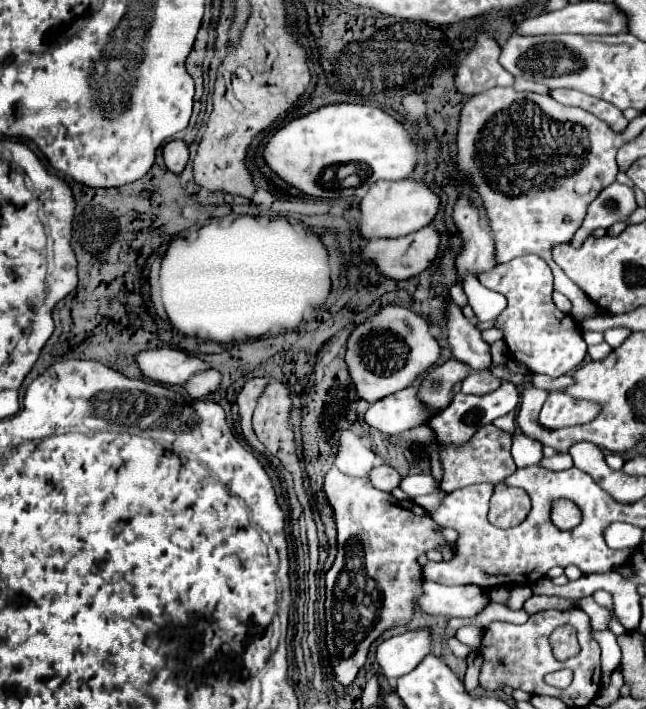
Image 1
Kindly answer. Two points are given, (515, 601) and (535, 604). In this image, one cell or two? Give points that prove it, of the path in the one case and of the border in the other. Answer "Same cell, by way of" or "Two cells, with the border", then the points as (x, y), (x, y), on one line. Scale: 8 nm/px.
Two cells, with the border (523, 609), (524, 602), (526, 602), (526, 600), (533, 595)

